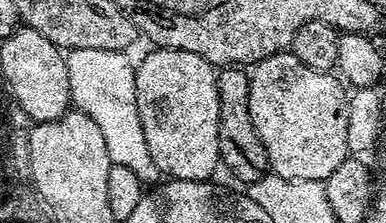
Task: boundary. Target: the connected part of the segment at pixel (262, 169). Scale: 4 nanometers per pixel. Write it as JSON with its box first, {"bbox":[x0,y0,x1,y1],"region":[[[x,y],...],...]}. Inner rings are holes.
{"bbox":[216,67,269,183],"region":[[[224,67],[216,74],[216,86],[220,92],[218,103],[218,151],[220,164],[229,169],[238,180],[251,183],[262,179],[269,172],[266,147],[262,147],[262,139],[258,139],[258,131],[254,131],[254,123],[250,119],[250,83],[249,74],[240,67]]]}

